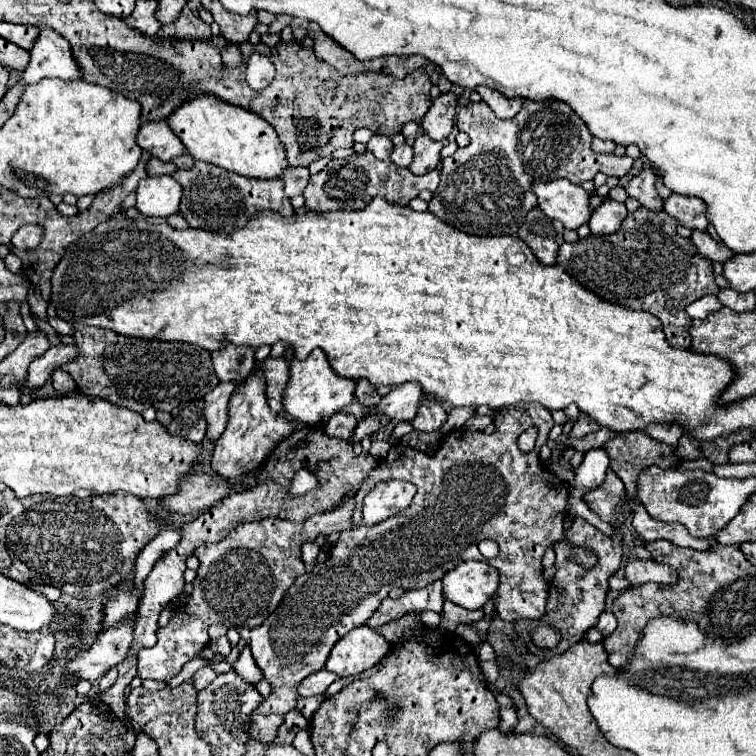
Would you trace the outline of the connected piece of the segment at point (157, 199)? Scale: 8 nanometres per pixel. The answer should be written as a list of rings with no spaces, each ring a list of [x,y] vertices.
[[[170,175],[146,177],[138,183],[136,195],[138,195],[136,209],[142,215],[170,217],[170,215],[178,213],[178,205],[180,205],[180,197],[182,197],[182,185],[176,183]]]

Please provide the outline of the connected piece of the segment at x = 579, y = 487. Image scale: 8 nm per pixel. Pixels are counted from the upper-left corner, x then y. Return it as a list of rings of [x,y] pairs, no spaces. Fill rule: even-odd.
[[[592,449],[584,455],[582,463],[578,465],[576,473],[574,473],[574,481],[572,487],[574,491],[570,491],[572,497],[576,499],[584,499],[584,495],[596,487],[602,485],[606,471],[610,466],[608,453],[604,449]]]

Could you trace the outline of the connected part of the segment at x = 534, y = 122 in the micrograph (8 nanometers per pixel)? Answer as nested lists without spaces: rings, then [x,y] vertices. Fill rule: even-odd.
[[[484,101],[480,103],[466,103],[458,109],[456,125],[470,137],[470,145],[458,149],[452,157],[442,161],[442,181],[438,191],[432,195],[428,203],[428,211],[440,217],[444,223],[452,225],[458,231],[470,235],[516,235],[518,227],[524,223],[526,213],[536,205],[534,193],[530,187],[540,181],[548,179],[568,179],[572,183],[582,183],[594,179],[598,171],[606,173],[608,177],[624,177],[630,169],[634,159],[632,157],[616,157],[616,155],[600,155],[590,149],[592,135],[586,131],[586,125],[566,103],[558,101],[524,101],[522,111],[514,119],[498,119]]]

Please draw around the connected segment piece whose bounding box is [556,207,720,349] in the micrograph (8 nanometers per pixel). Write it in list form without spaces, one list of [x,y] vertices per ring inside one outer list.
[[[644,207],[628,213],[620,229],[612,235],[588,235],[576,243],[560,245],[556,263],[600,299],[658,317],[666,341],[678,349],[688,349],[692,343],[688,333],[692,317],[684,307],[720,291],[714,283],[712,263],[698,253],[690,239],[676,233],[676,221],[664,211],[646,211]]]

